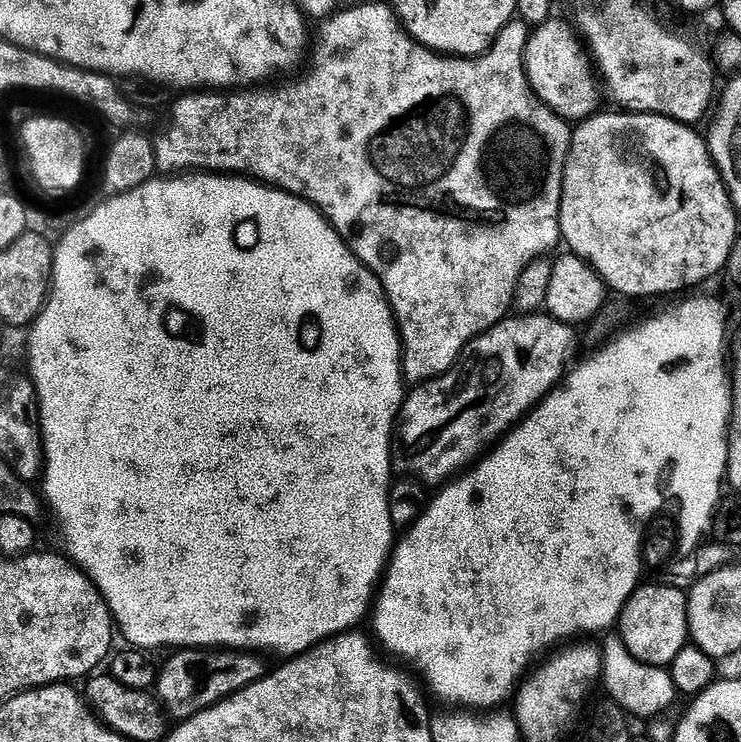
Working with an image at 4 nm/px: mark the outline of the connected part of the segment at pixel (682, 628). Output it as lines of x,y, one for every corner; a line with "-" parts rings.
667,582
661,584
641,583
628,599
618,621
618,633
626,650
639,663
667,669
674,658
689,643
688,597
685,589
673,588

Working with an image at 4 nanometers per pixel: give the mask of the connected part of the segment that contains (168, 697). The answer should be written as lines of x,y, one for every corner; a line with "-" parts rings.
176,650
169,656
164,665
159,665
154,692
165,713
176,722
186,721
238,694
266,672
259,655
243,650

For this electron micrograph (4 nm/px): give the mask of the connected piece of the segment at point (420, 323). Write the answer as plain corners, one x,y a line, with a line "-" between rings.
391,3
360,4
357,8
348,8
345,12
339,12
337,11
335,14
327,17
321,23
324,25
320,28
320,40
324,44
332,44
332,48
320,48
317,50
316,57
312,60
312,69
309,70
308,76
302,77
301,80
292,80
289,84
282,85
281,88
264,88
261,90
260,96
256,92
248,93
250,92
248,90
213,91
204,100
204,112
202,109
195,108
194,106
176,106
176,116
188,116
188,136
184,136
184,128
176,128
176,136
180,136
180,140
176,140
176,144
180,144
180,152
184,152
184,148
188,148
188,156
180,156
180,160
184,160
184,164
208,164
204,170
208,174
231,174
236,178
251,178
261,184
279,188
282,192
288,192
291,196
301,196
307,204
312,204
318,208
321,214
332,223
334,231
348,243
350,251
380,279
380,284
384,287
384,292
388,296
388,301
392,307
392,315
396,318
396,327
400,333
404,379
412,386
425,384
427,380
432,380
435,376
441,376
442,373
449,372
456,365
456,361
460,359
465,346
475,336
480,335
482,332
490,331
499,320
505,319
513,311
516,299
516,287
520,281
520,275
524,273
524,269
529,267
531,261
539,260
545,254
548,254
544,252
550,251
555,244
559,245
561,243
560,203
562,202
564,171
566,170
566,162
568,161
570,146
572,145
573,129
570,127
569,121
564,120
554,110
547,108
536,96
536,91
528,85
528,72
524,68
524,51
528,45
530,28
523,20
513,18
497,34
496,39
492,42
492,47
487,52
483,52
481,56
475,58
465,58
462,56
446,56
434,52
430,48
425,48
423,44
417,44
408,35
408,31
404,28
403,24
400,23
400,17
396,15

